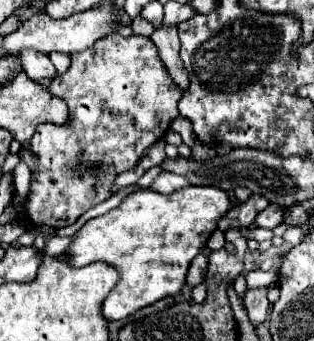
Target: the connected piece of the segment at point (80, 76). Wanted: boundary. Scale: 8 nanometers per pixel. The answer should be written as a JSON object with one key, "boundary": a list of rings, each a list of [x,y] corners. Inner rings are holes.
{"boundary":[[[117,32],[97,40],[89,50],[71,54],[69,70],[51,82],[49,92],[67,104],[69,122],[63,126],[39,124],[29,142],[37,166],[31,174],[25,214],[35,226],[61,228],[73,224],[93,204],[111,198],[115,178],[135,168],[143,154],[163,138],[165,130],[177,118],[177,102],[183,94],[169,82],[169,74],[165,74],[165,66],[161,66],[157,48],[149,38],[123,38]],[[133,112],[135,116],[131,118],[135,120],[129,118]],[[105,164],[109,164],[107,170],[101,168]],[[79,166],[91,168],[79,174]],[[77,180],[83,186],[81,198],[75,198]]]}

